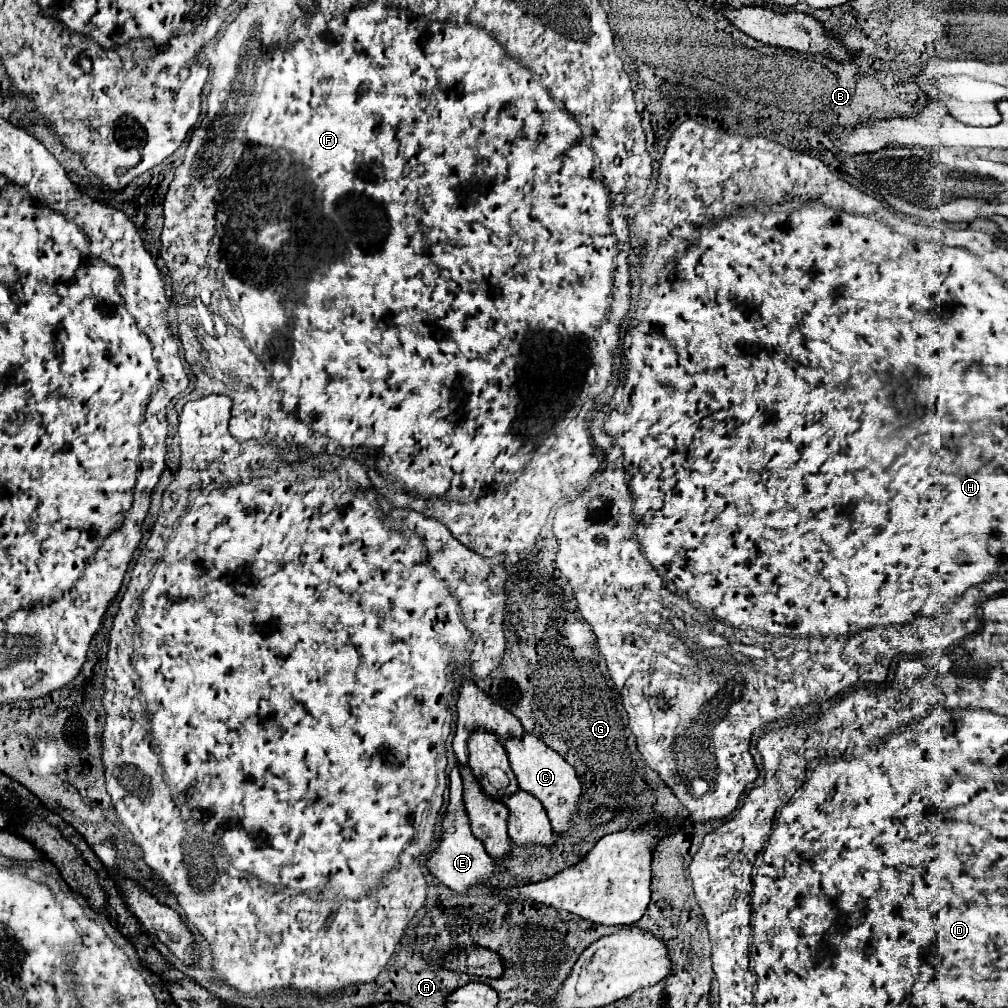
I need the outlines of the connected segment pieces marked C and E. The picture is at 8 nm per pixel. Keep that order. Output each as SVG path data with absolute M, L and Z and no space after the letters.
M526 734L522 740L508 738L506 752L520 790L532 794L542 802L554 832L564 838L568 834L568 822L572 822L572 816L578 812L578 804L582 800L582 784L576 778L574 768L568 766L568 762L564 762L564 758L556 754L552 748L548 748L540 738L530 734Z
M458 768L450 772L450 804L442 822L442 842L438 850L428 858L428 868L444 886L452 888L458 894L466 894L470 888L484 884L496 874L494 860L484 850L484 844L472 836L464 800L462 800L462 778Z

